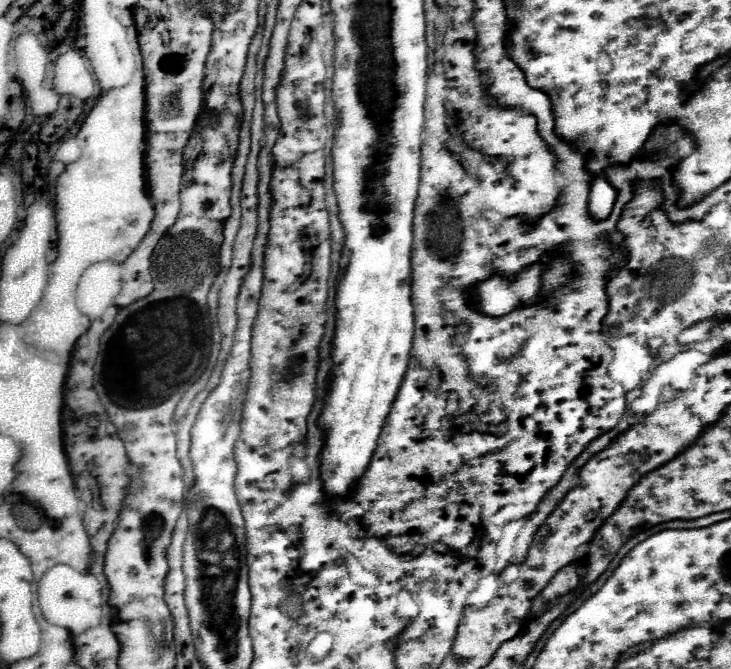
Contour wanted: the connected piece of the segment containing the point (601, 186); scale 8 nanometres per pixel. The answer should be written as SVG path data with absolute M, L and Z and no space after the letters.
M590 164L588 168L590 168L590 172L596 174L596 180L590 186L590 206L588 208L596 220L602 220L612 210L612 204L616 200L616 190L606 182L606 178L602 174L602 170L606 168L604 164Z

